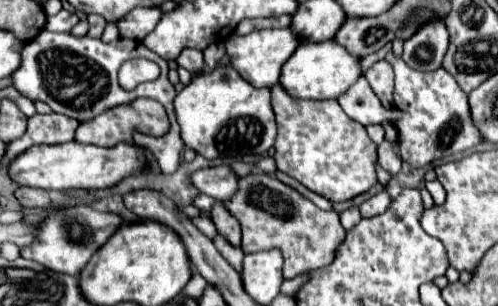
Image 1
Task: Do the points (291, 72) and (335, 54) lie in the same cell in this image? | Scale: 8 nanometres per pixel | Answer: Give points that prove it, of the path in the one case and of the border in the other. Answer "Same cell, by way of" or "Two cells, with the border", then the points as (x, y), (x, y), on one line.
Same cell, by way of (296, 77)

